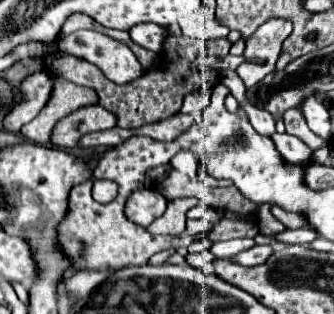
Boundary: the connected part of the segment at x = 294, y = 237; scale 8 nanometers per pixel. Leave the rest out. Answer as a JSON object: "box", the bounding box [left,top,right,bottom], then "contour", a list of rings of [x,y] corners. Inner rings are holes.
{"box":[274,228,318,244],"contour":[[[298,228],[298,230],[284,230],[280,234],[274,234],[274,238],[284,244],[310,244],[312,240],[318,238],[318,234],[314,228]]]}

